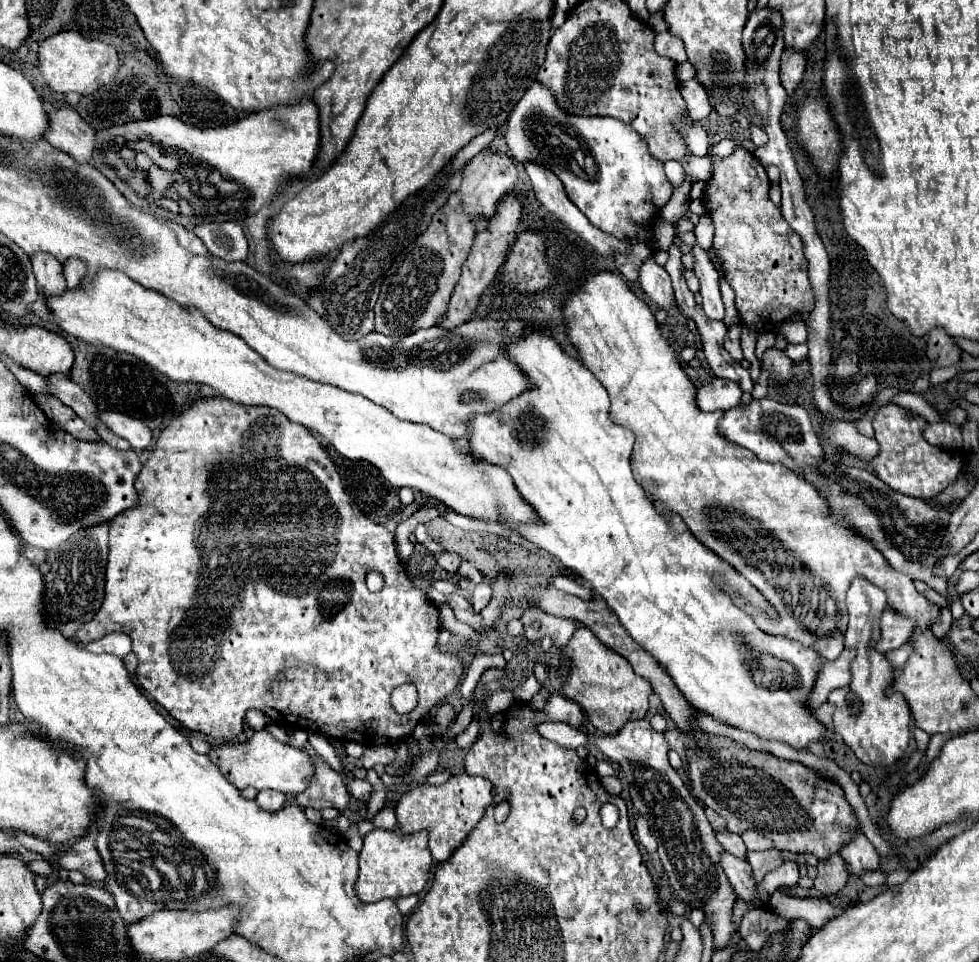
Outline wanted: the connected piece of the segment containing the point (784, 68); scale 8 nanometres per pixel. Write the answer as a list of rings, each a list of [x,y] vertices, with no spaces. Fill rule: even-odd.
[[[783,50],[781,56],[781,84],[791,94],[805,72],[805,54],[801,50]]]

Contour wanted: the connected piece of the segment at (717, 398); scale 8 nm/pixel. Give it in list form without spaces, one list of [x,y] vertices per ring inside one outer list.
[[[709,380],[705,382],[697,394],[695,394],[695,402],[699,406],[699,410],[703,412],[715,412],[715,410],[729,410],[733,406],[737,406],[741,402],[741,388],[737,386],[737,382],[731,380]]]

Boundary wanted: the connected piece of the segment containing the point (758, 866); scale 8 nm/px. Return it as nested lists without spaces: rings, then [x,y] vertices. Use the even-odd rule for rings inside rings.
[[[769,850],[769,852],[749,852],[747,862],[753,868],[755,878],[761,882],[763,876],[783,864],[783,854],[781,850]]]

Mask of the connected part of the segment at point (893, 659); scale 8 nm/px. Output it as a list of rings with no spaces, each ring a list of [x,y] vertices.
[[[905,644],[905,646],[901,646],[901,648],[893,650],[893,652],[887,652],[887,660],[895,666],[893,670],[901,670],[901,668],[903,668],[903,664],[909,660],[911,652],[913,652],[911,644]]]

